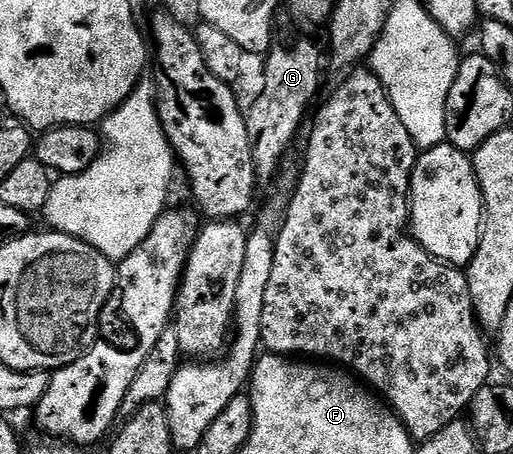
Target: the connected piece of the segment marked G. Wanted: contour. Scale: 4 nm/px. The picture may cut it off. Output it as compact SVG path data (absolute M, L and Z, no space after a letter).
M301 39L294 47L274 46L265 61L265 80L261 83L261 92L258 93L257 100L247 107L245 115L249 140L253 146L253 164L262 184L269 183L276 177L277 170L281 167L281 158L292 149L309 106L310 111L314 106L313 97L317 93L319 83L317 66L321 63L321 51L315 44Z

